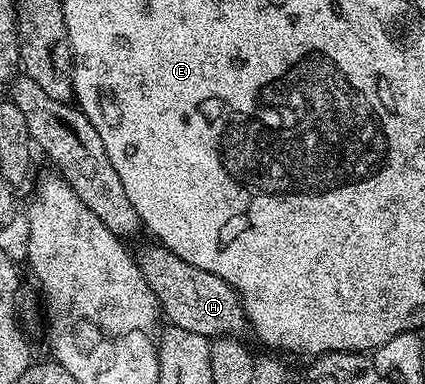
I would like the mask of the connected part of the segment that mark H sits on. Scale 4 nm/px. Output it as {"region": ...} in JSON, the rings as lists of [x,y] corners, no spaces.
{"region":[[[152,242],[149,248],[138,252],[138,263],[142,278],[154,290],[160,303],[163,319],[173,328],[190,330],[193,334],[202,334],[209,338],[240,336],[249,327],[248,317],[244,315],[244,301],[218,274],[198,270],[182,258],[178,258],[170,249]]]}

